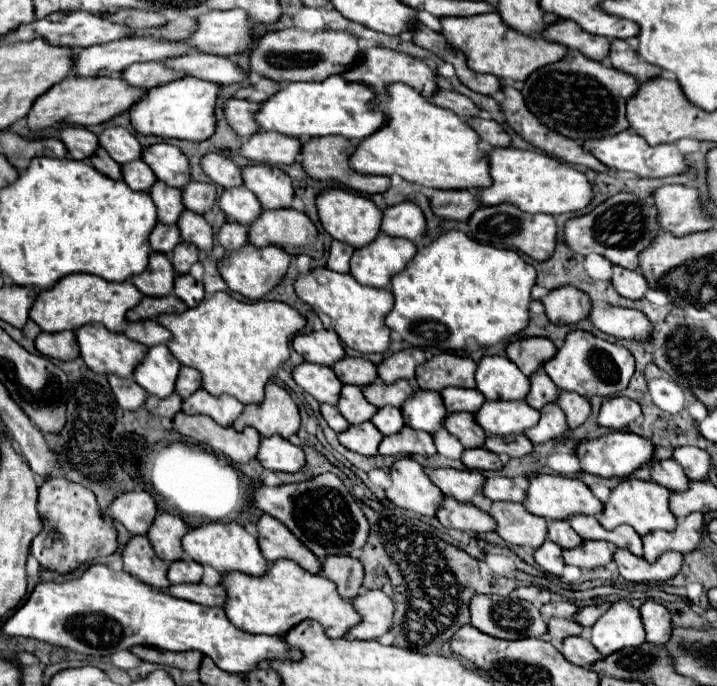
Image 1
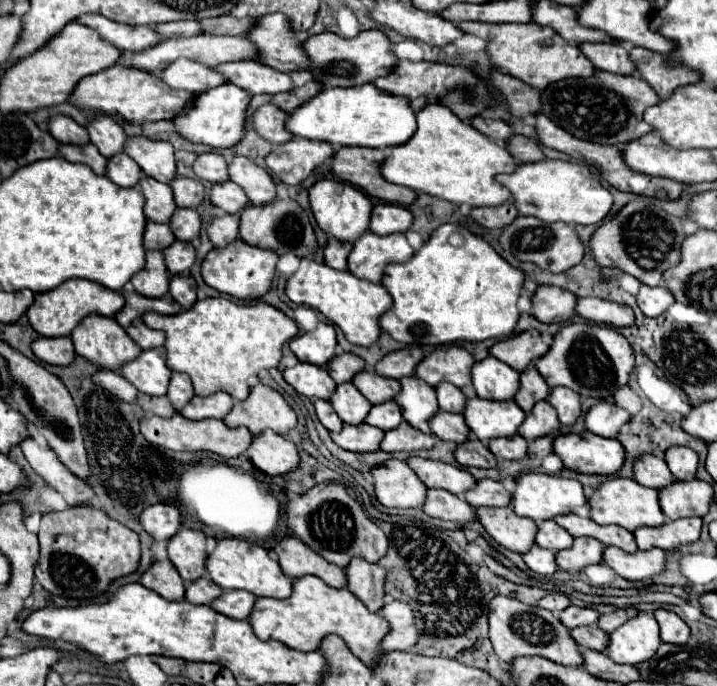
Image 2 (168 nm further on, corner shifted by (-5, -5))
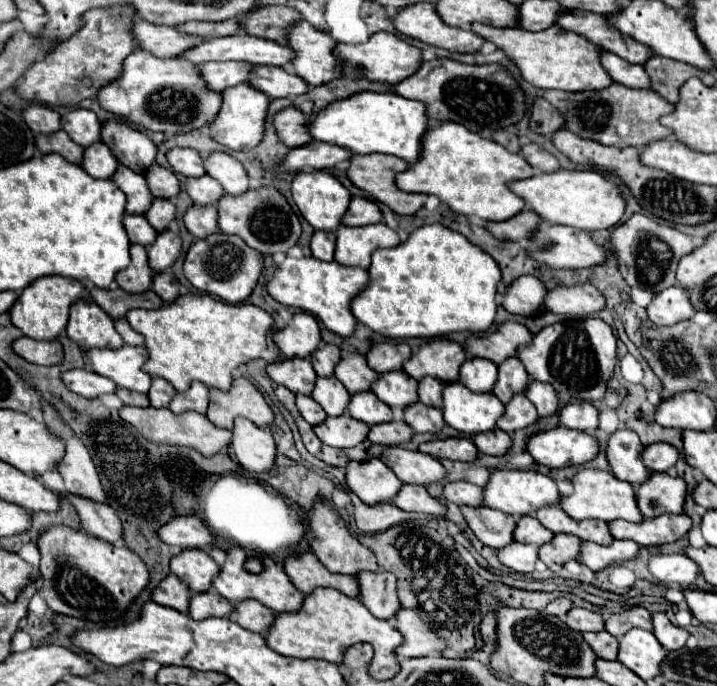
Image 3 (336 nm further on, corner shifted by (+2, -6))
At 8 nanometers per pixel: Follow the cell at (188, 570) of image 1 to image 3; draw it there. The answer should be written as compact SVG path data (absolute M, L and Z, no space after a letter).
M214 590L210 592L198 592L190 598L190 608L188 614L194 620L202 620L202 618L210 618L210 616L218 616L224 618L230 612L230 602L226 598L222 598L220 594L216 594Z

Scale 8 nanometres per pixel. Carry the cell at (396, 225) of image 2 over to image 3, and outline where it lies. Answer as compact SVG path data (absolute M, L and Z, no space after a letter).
M352 196L350 210L346 212L346 218L342 220L346 226L368 226L382 222L384 214L380 212L378 204L364 198L364 196Z

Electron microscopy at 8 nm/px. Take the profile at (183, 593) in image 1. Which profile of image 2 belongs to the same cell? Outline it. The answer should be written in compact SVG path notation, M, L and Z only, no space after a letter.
M225 591L211 607L231 619L249 619L255 601L257 597L249 591Z

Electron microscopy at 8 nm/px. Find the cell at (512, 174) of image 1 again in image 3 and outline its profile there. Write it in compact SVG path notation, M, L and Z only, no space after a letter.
M556 170L550 174L536 174L526 180L508 182L508 188L518 194L526 206L550 224L564 224L578 230L594 232L620 222L624 214L624 198L616 184L594 170Z

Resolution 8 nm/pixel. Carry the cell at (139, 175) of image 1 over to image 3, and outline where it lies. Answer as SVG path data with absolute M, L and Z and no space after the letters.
M98 142L98 146L92 146L90 150L86 150L86 162L82 164L82 168L92 178L110 180L118 170L118 160L104 142Z

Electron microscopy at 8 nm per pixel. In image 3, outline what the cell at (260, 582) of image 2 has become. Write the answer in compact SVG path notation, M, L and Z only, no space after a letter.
M238 546L230 548L226 552L226 562L222 564L218 576L212 580L212 588L218 594L222 594L226 600L230 600L232 604L240 602L242 598L254 598L254 600L262 602L264 606L268 606L274 612L294 612L294 610L300 610L304 594L298 588L294 588L294 584L290 582L290 578L286 576L286 572L282 570L280 564L276 564L270 556L264 556L262 558L264 570L260 574L248 572L244 564L246 564L246 552L244 552L244 548L238 548Z

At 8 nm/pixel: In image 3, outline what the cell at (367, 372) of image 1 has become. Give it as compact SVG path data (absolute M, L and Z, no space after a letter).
M324 344L322 348L318 348L318 350L310 356L310 362L312 362L312 366L314 366L314 370L316 370L318 376L328 378L328 376L334 374L334 368L336 368L336 364L340 362L340 358L342 358L342 354L340 354L340 348L338 348L338 346L334 346L334 344Z

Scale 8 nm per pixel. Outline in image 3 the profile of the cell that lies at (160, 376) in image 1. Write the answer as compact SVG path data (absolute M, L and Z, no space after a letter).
M124 344L118 350L88 350L94 372L114 380L118 386L146 394L152 384L152 376L142 370L148 360L144 346Z

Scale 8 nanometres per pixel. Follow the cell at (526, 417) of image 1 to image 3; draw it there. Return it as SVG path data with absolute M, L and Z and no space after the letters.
M460 382L444 384L444 420L462 434L478 434L496 428L506 406L494 394L474 394Z

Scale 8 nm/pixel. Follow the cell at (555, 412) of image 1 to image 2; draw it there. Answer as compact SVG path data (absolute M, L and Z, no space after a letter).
M537 401L537 405L533 405L533 409L527 413L527 417L521 423L521 429L517 429L517 433L521 437L525 437L527 441L533 441L533 439L543 437L557 429L559 429L559 419L557 419L555 409L547 401Z

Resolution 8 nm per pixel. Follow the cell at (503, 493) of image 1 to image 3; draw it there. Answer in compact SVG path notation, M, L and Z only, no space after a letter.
M450 482L444 486L444 494L450 502L458 506L482 506L484 504L484 488L472 482Z

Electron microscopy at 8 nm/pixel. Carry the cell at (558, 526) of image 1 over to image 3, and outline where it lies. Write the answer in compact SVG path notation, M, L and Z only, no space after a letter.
M532 516L518 518L518 526L514 530L514 540L540 548L540 546L548 544L552 538L554 538L554 532L550 532L546 526L542 526L536 518L532 518Z

